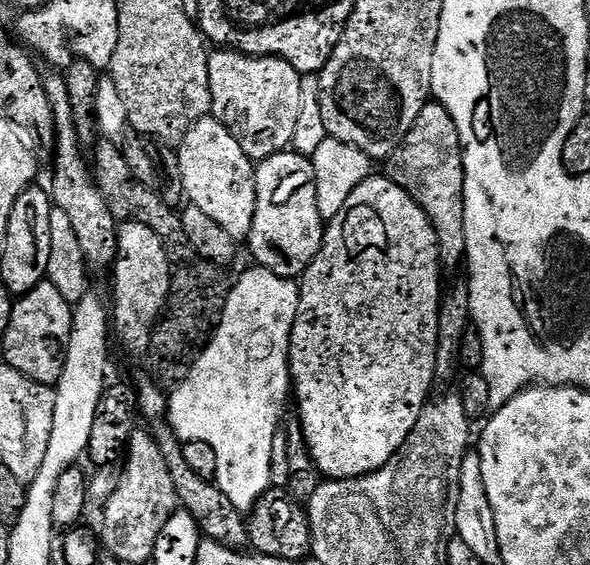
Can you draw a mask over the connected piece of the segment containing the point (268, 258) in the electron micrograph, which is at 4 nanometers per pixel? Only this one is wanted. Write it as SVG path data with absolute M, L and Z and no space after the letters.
M295 151L275 153L255 166L257 206L246 246L257 266L279 277L299 278L318 255L326 222L318 211L318 187L309 158Z

